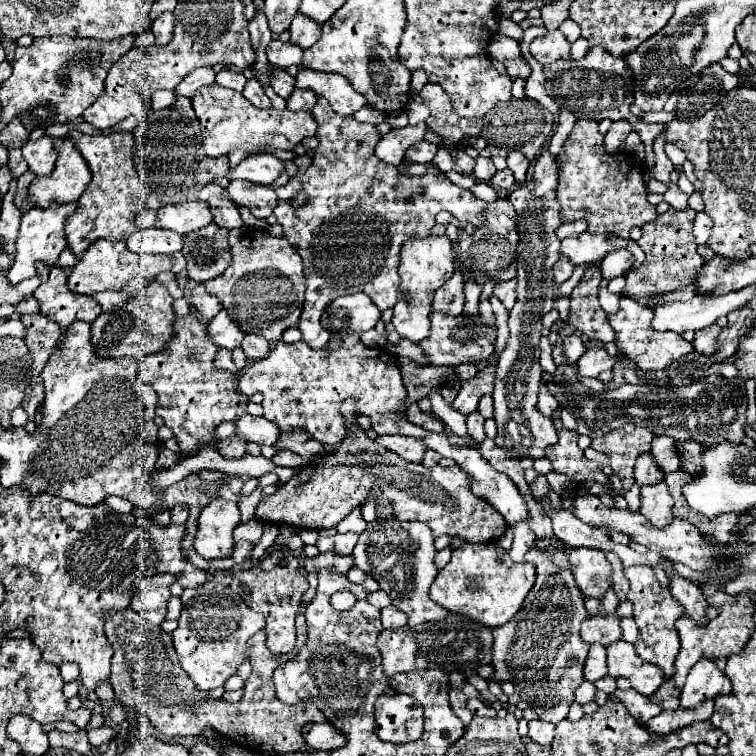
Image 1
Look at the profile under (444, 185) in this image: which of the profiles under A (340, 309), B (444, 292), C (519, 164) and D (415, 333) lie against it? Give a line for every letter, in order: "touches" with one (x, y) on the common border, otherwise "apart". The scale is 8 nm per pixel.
A: touches (346, 294)
B: apart
C: apart
D: touches (398, 264)

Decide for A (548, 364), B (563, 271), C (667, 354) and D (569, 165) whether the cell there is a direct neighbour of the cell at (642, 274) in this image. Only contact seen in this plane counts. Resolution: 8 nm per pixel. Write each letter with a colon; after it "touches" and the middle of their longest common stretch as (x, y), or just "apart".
A: apart
B: apart
C: touches (638, 301)
D: touches (649, 221)

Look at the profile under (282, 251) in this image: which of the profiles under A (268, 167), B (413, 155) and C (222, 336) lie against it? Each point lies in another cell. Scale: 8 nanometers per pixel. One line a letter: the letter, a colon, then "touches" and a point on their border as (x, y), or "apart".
A: apart
B: apart
C: touches (233, 320)

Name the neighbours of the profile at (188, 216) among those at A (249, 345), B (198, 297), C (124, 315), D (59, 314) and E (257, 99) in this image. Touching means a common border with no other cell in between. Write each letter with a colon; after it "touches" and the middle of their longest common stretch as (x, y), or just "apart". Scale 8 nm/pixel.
A: apart
B: apart
C: apart
D: apart
E: apart

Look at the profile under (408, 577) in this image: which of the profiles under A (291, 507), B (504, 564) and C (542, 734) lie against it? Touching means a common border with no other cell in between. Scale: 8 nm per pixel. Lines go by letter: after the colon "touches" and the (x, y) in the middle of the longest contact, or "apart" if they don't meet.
A: touches (418, 521)
B: touches (434, 600)
C: apart

